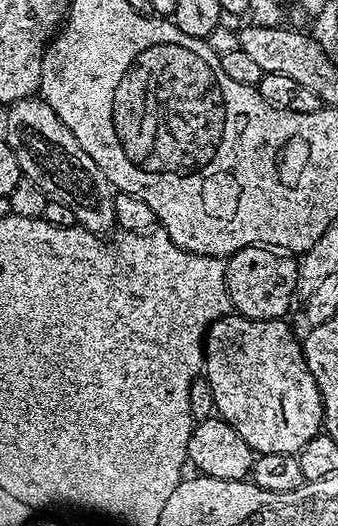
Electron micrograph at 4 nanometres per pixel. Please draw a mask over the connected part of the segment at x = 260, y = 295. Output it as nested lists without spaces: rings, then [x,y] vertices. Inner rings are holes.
[[[266,245],[242,247],[226,260],[227,292],[231,298],[231,306],[245,319],[283,319],[291,307],[291,299],[296,298],[295,286],[299,276],[299,264],[290,254],[280,253]]]

